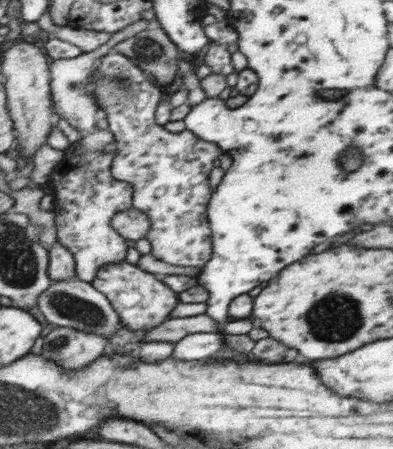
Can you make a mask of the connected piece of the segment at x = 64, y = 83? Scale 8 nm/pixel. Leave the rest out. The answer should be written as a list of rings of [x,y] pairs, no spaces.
[[[142,19],[140,22],[135,22],[134,24],[123,28],[120,32],[114,32],[111,40],[106,44],[102,44],[102,46],[98,47],[98,49],[93,52],[83,53],[75,58],[64,58],[50,61],[49,83],[53,100],[53,109],[56,118],[61,116],[66,122],[68,122],[68,124],[70,124],[70,126],[72,126],[72,128],[76,128],[76,130],[83,133],[82,142],[74,145],[77,149],[79,149],[79,147],[84,148],[84,151],[103,149],[106,144],[110,144],[110,142],[115,140],[115,136],[109,131],[109,129],[97,128],[95,125],[96,117],[98,113],[100,113],[100,108],[94,103],[92,97],[86,91],[86,84],[90,82],[89,77],[93,74],[94,68],[96,68],[96,63],[102,56],[113,52],[115,46],[119,42],[146,30],[150,26],[152,26],[150,22],[146,21],[146,19]]]

